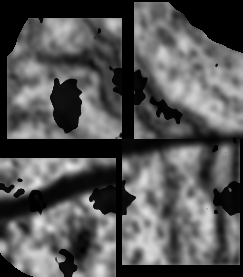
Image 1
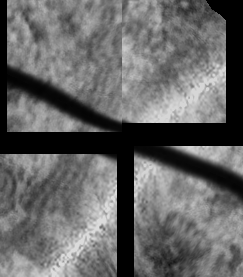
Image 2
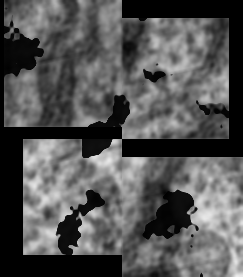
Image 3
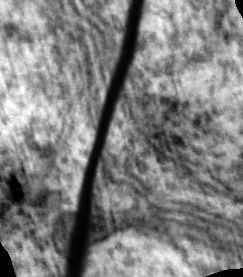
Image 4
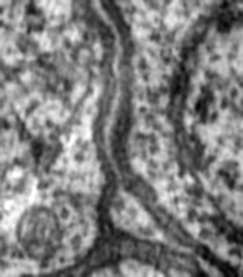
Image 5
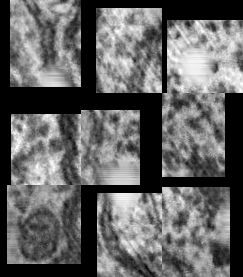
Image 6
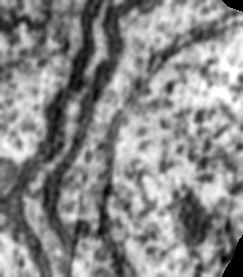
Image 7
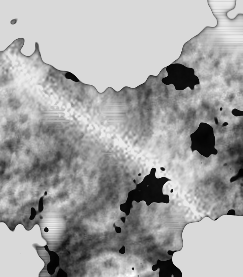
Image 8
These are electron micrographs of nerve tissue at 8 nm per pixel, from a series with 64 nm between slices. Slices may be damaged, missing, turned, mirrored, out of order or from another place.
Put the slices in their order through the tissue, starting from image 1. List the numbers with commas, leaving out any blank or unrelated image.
1, 7, 6, 3, 2, 8, 4, 5

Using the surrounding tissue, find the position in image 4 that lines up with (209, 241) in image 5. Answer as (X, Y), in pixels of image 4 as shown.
(208, 195)

